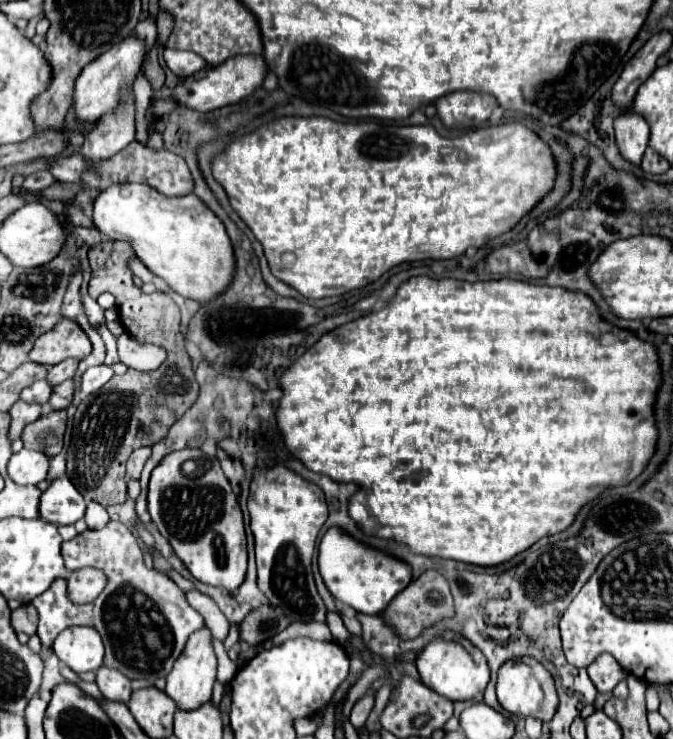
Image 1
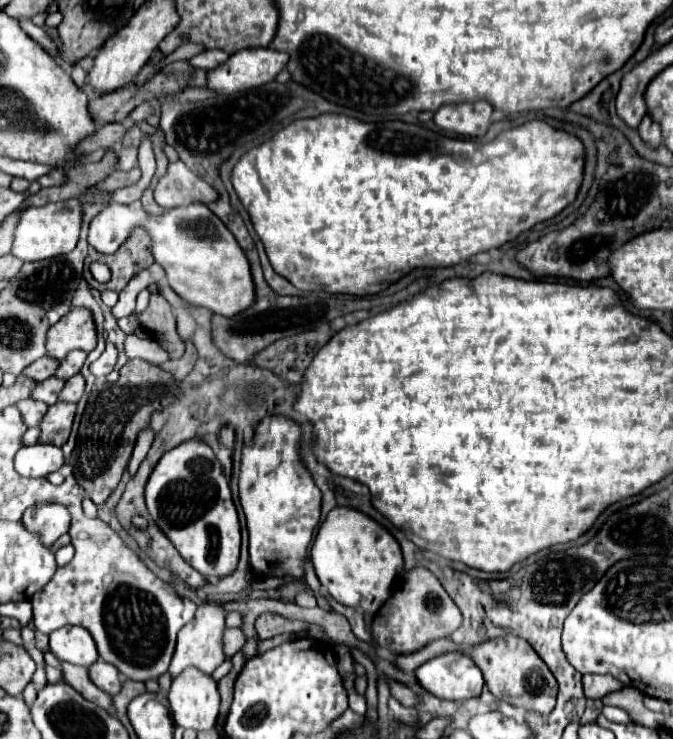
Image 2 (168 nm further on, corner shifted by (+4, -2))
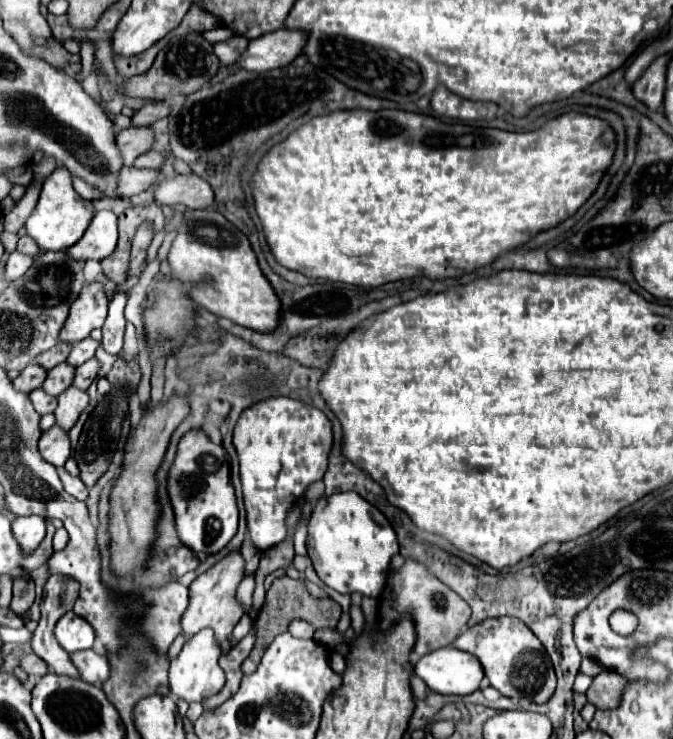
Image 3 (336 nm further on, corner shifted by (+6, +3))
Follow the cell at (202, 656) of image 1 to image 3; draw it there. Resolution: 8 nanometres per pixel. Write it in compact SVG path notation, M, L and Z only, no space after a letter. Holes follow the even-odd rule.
M235 550L193 580L193 584L189 586L189 608L181 624L187 640L195 636L195 632L199 632L201 628L213 628L219 644L223 644L231 636L233 626L243 616L243 604L237 598L237 586L243 580L243 576L245 576L245 560L241 552Z

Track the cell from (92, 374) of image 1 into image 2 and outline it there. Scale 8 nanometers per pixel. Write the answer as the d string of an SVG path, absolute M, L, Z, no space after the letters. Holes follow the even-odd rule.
M107 345L107 349L103 351L103 355L97 361L93 361L89 369L91 369L91 373L95 377L101 377L103 379L103 377L107 377L113 371L115 361L117 361L117 349L113 345Z

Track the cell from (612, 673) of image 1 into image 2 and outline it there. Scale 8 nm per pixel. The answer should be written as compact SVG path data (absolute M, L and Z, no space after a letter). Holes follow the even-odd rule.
M583 675L583 689L589 699L603 699L613 691L623 689L623 685L611 675Z

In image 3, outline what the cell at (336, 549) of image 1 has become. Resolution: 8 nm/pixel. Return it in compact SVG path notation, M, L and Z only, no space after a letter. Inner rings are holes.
M339 492L315 504L309 518L307 552L319 578L327 586L341 594L359 592L375 598L385 586L387 568L391 556L399 552L399 544L389 520L375 506L357 492Z

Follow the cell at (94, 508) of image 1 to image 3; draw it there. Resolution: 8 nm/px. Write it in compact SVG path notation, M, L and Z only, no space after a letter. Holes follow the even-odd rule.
M64 467L57 468L57 473L63 486L65 486L65 490L67 490L71 496L75 496L77 500L85 500L85 498L87 498L87 488L85 488L85 484L81 482L81 478L71 476Z

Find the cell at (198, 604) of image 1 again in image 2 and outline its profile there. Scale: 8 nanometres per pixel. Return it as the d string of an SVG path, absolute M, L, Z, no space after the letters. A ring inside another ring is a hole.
M225 629L223 633L223 649L225 649L225 655L227 657L233 657L245 643L245 637L243 637L243 631L241 629Z

